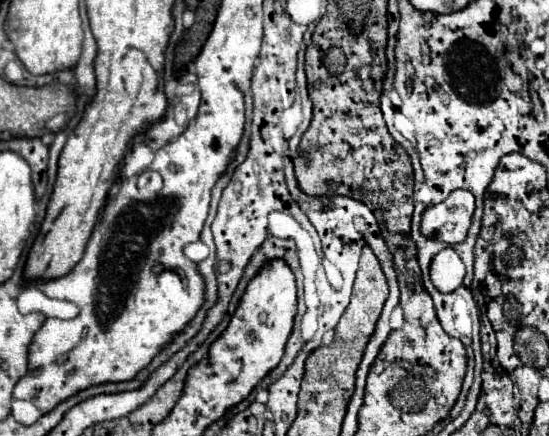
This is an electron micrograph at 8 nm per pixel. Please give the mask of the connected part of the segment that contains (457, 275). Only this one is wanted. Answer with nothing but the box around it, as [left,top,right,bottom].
[431,247,465,293]

